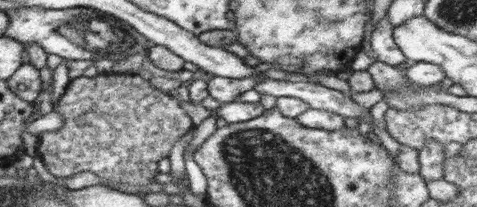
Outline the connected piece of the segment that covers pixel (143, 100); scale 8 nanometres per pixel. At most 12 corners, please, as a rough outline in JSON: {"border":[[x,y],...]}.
{"border":[[138,74],[70,81],[35,154],[148,185],[192,123]]}

